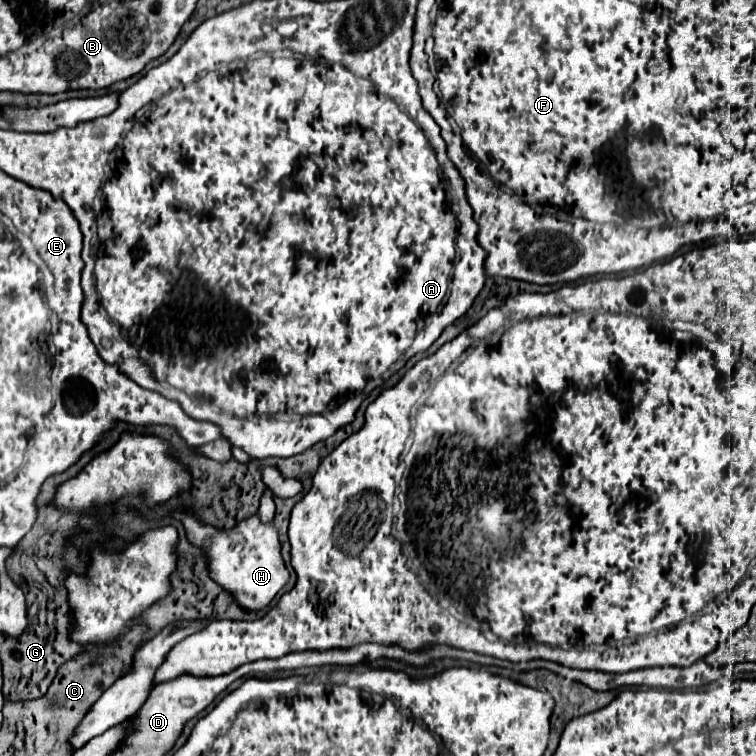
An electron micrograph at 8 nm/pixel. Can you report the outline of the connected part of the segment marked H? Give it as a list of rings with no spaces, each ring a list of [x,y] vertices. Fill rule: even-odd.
[[[174,514],[182,520],[188,540],[204,550],[210,564],[210,576],[222,588],[234,594],[234,600],[244,610],[260,610],[272,602],[272,598],[288,582],[288,570],[280,556],[278,532],[272,524],[260,522],[258,516],[250,516],[232,530],[216,530],[212,526],[202,526],[188,514]]]

